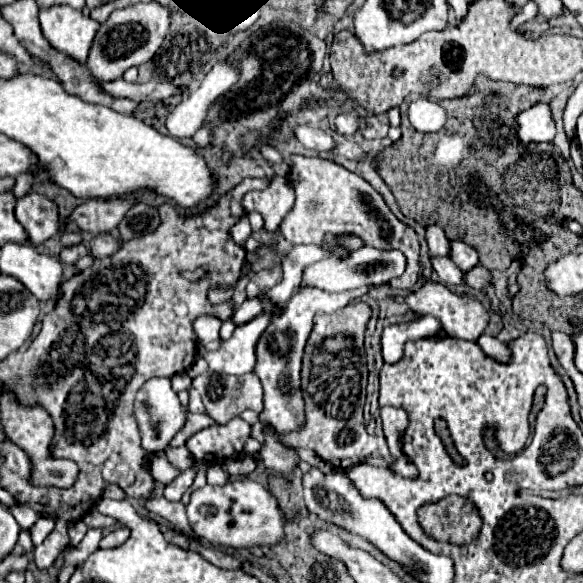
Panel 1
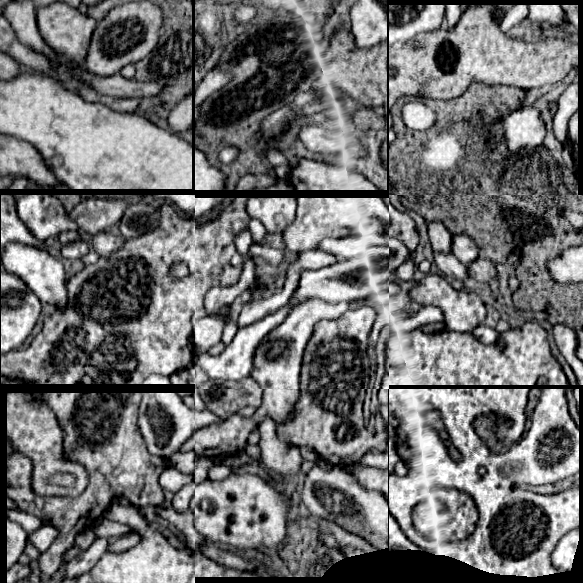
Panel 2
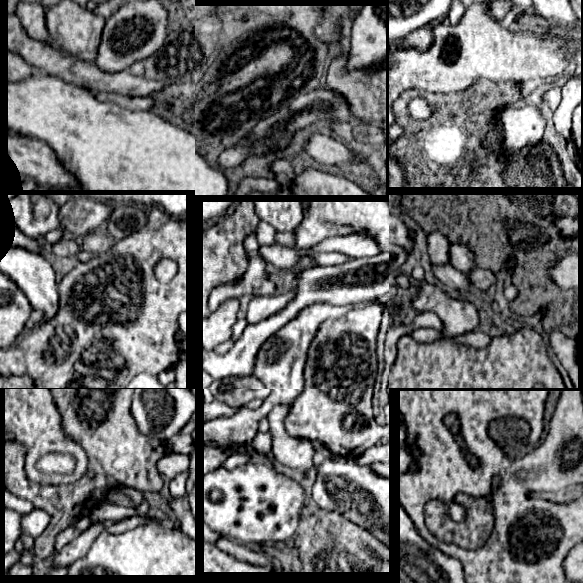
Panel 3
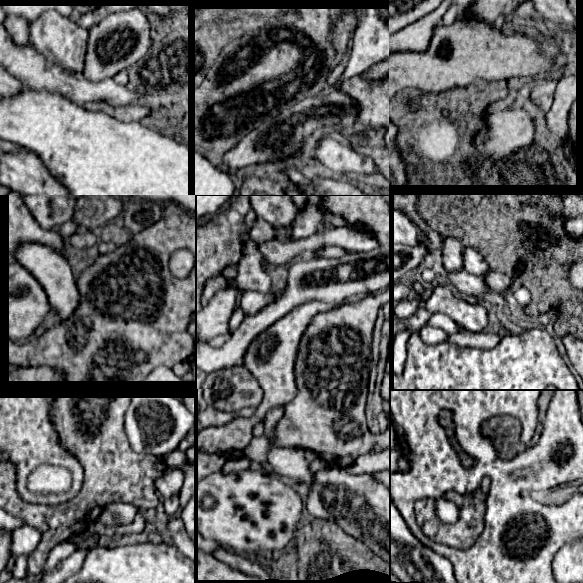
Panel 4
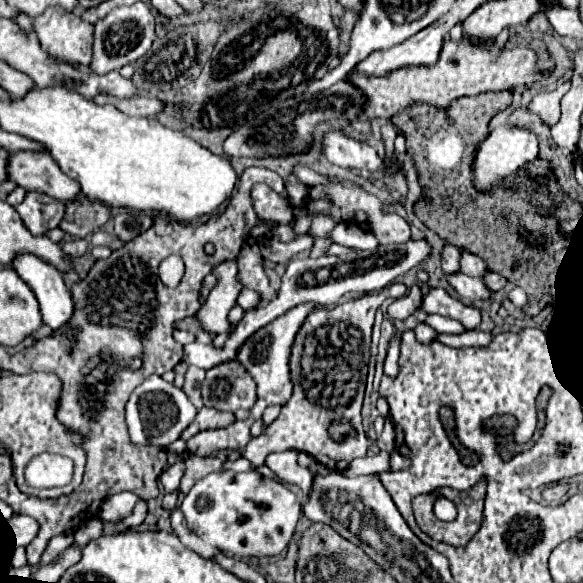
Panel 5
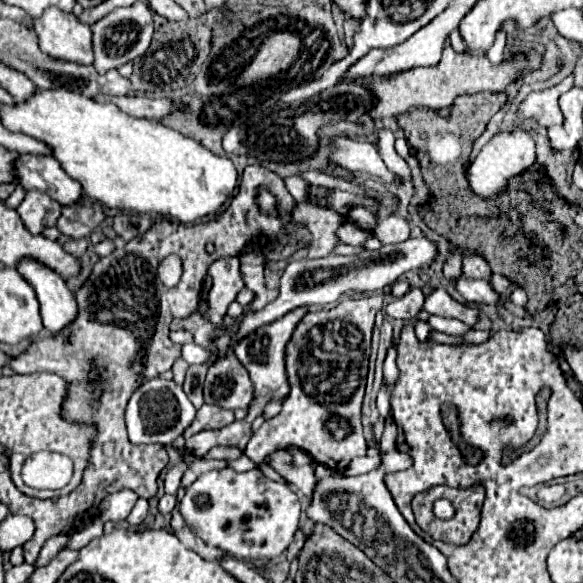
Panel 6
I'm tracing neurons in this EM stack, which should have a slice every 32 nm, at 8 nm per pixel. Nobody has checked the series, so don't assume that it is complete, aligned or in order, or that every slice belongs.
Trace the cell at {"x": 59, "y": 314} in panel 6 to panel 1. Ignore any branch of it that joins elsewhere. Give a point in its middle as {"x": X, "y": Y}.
{"x": 41, "y": 274}

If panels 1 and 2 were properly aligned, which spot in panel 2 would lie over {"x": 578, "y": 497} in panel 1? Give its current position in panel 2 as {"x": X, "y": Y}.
{"x": 573, "y": 491}

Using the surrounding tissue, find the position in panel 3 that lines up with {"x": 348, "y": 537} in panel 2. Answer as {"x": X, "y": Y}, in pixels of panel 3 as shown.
{"x": 357, "y": 529}

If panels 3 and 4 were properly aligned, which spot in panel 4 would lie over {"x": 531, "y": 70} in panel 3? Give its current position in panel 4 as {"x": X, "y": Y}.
{"x": 526, "y": 67}

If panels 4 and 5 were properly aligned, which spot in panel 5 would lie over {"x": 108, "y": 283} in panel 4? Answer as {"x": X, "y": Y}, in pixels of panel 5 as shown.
{"x": 99, "y": 291}

